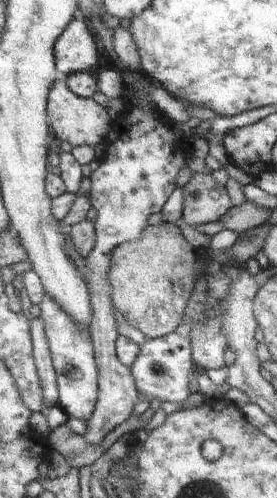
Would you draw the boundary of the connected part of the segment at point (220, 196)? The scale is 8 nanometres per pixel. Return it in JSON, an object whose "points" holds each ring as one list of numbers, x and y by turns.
{"points":[[194,173,184,191,183,219,194,228,218,221,233,207,228,189,217,183,210,173]]}

